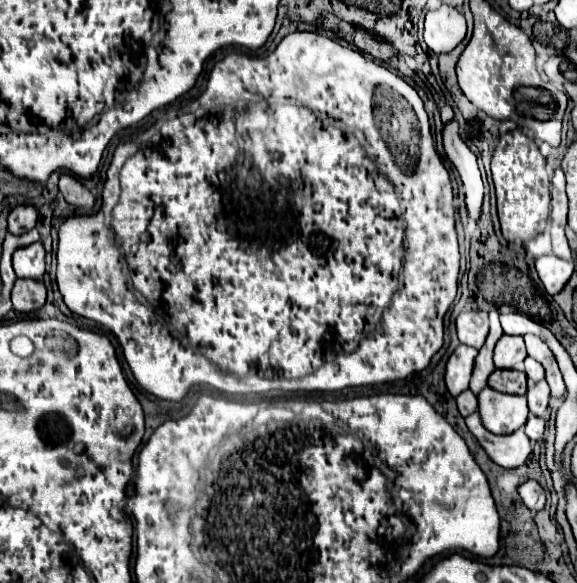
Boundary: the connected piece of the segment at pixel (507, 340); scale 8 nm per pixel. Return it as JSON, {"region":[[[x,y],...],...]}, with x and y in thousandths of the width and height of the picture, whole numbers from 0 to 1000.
{"region":[[[870,576],[856,597],[856,628],[873,635],[905,631],[912,611],[915,607],[905,576]]]}

